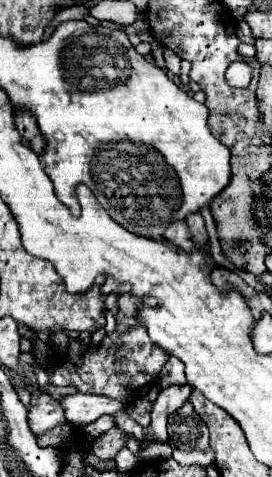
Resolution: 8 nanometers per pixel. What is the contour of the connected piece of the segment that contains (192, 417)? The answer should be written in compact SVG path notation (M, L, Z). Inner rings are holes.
M184 403L168 417L168 437L178 449L208 449L208 427L190 403Z

